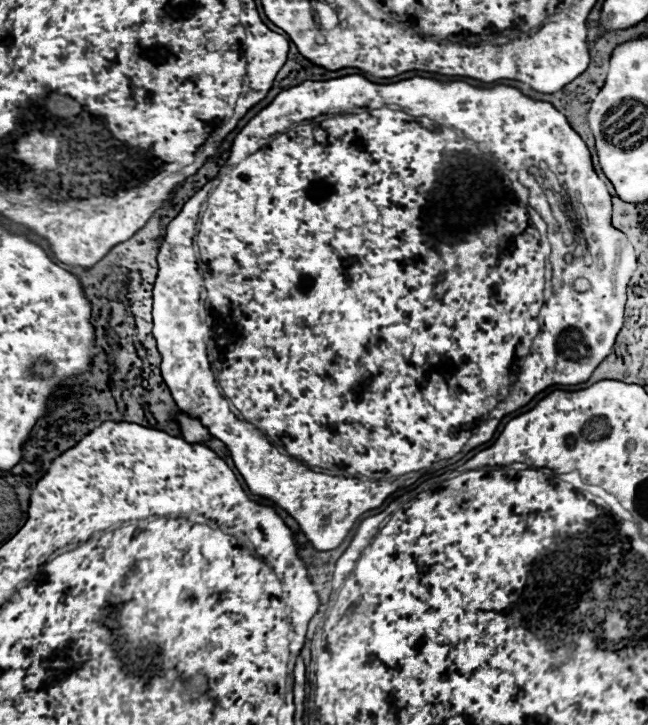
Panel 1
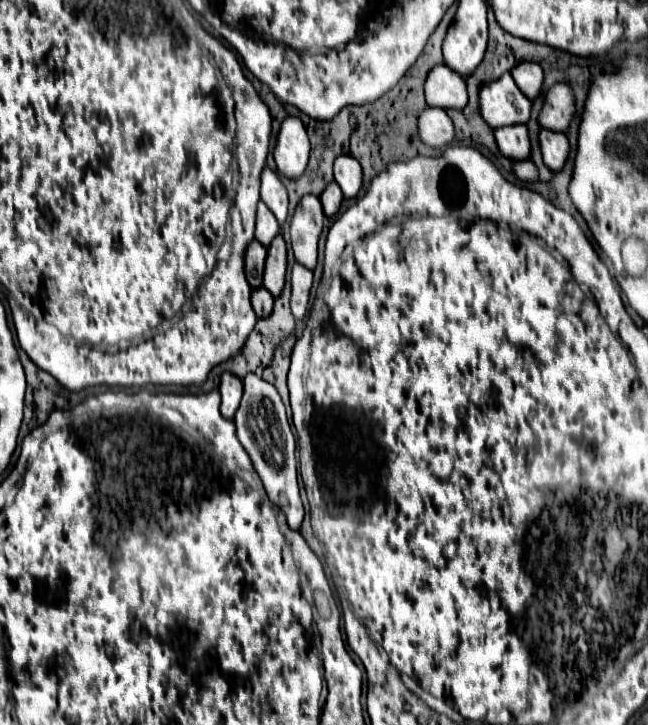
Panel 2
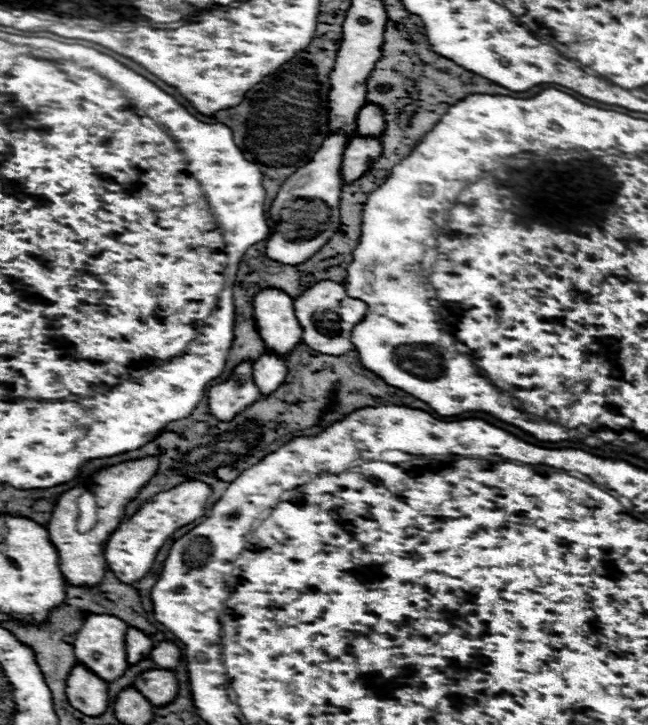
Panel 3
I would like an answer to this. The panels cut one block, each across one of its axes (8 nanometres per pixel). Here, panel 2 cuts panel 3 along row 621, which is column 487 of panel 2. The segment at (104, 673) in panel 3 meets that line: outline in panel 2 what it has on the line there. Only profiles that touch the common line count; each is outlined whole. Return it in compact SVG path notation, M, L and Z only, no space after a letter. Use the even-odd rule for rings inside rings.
M506 72L480 90L480 112L486 122L526 124L530 120L532 102L514 84L510 72Z

